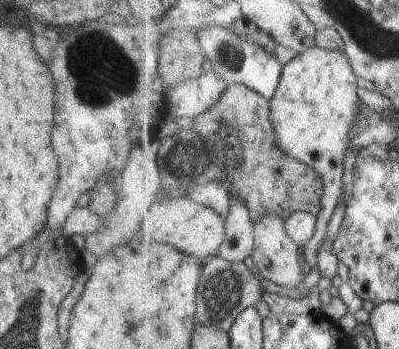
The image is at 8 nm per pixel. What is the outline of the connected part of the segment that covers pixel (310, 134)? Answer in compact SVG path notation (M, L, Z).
M319 47L297 54L286 63L284 72L275 95L270 99L272 120L276 127L279 147L292 158L316 169L324 178L325 188L322 208L318 213L317 230L327 233L329 221L335 215L339 199L343 196L343 161L345 153L352 143L352 133L360 120L362 102L359 99L361 89L357 87L357 74L345 52L329 51Z

